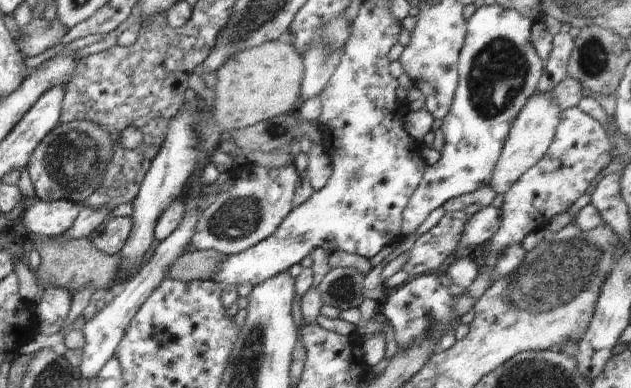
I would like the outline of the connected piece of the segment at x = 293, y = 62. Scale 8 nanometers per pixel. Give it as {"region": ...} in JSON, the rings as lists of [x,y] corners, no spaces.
{"region":[[[281,39],[265,42],[257,48],[249,48],[243,52],[233,54],[217,72],[215,72],[215,111],[212,120],[216,129],[226,135],[231,130],[240,130],[249,126],[265,122],[281,116],[281,114],[296,113],[301,94],[301,82],[305,74],[305,64],[302,56],[291,43],[284,43]]]}

